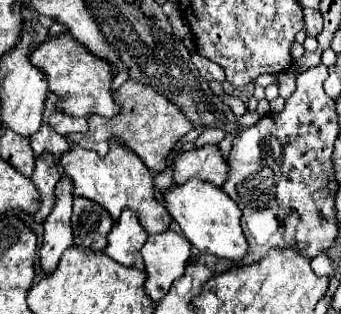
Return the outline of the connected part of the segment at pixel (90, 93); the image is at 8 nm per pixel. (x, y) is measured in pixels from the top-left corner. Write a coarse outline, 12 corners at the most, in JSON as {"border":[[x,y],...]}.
{"border":[[68,33],[30,55],[56,111],[114,117],[112,67]]}

